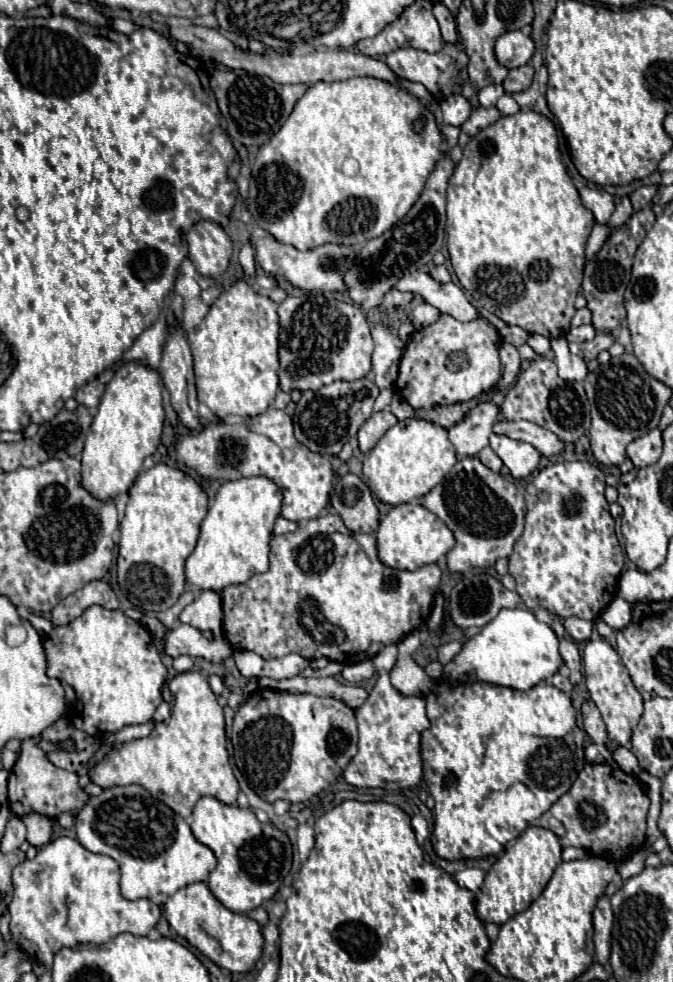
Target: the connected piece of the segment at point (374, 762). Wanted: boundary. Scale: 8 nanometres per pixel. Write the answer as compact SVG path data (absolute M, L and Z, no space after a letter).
M388 672L380 674L368 700L356 710L360 742L358 754L344 770L344 780L356 788L410 788L422 778L420 732L430 726L426 718L426 702L420 696L400 694L388 680Z

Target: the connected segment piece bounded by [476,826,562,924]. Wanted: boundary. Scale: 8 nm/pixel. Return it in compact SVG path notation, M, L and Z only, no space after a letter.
M538 826L526 828L506 850L502 858L498 858L492 868L486 874L482 892L478 894L478 904L476 904L476 914L482 922L494 922L494 924L504 924L510 920L514 914L526 910L544 890L548 884L554 868L560 862L560 838Z

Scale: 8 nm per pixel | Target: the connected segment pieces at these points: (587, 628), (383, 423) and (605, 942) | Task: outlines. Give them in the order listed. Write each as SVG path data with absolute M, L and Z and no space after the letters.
M572 616L572 618L566 618L566 620L564 620L564 628L568 630L568 634L570 634L572 638L576 638L576 640L584 642L584 640L588 640L588 638L590 638L592 628L594 628L594 622Z
M380 410L380 412L374 412L364 424L362 428L358 430L358 442L360 442L360 450L366 454L370 452L376 442L384 436L384 432L388 428L392 428L394 424L398 422L398 418L390 412L390 410Z
M602 894L596 902L592 922L594 922L594 946L596 956L600 964L608 962L610 956L610 930L612 930L612 910L610 910L610 898Z

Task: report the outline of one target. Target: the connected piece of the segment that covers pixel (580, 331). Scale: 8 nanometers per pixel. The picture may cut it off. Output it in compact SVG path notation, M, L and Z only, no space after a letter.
M588 324L588 326L578 326L578 328L570 328L566 332L566 340L568 342L586 342L586 340L592 340L594 338L594 328Z

